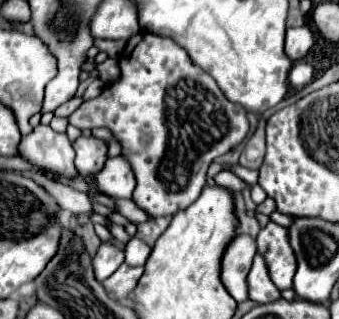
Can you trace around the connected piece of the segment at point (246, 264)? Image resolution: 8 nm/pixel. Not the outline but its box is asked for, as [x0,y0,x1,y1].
[221,235,257,303]

